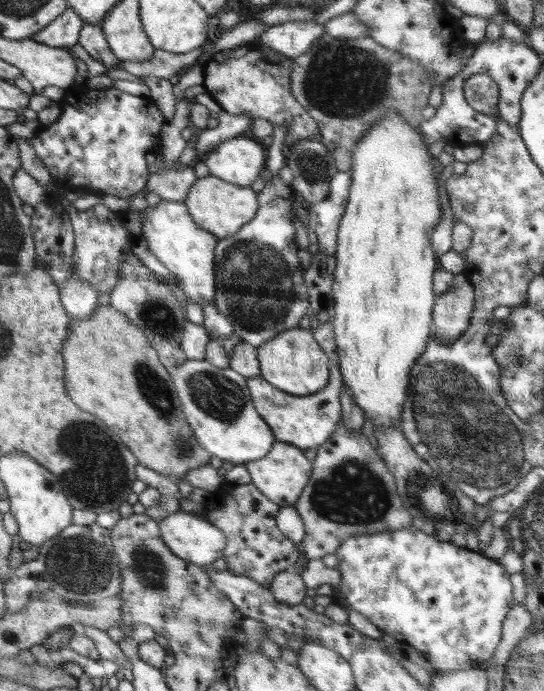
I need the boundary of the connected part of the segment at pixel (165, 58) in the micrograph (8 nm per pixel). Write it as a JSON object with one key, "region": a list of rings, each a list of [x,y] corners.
{"region":[[[207,43],[182,54],[156,48],[150,60],[143,60],[142,62],[123,60],[119,68],[139,77],[158,76],[158,78],[169,79],[174,74],[177,74],[181,68],[184,68],[184,66],[192,66],[197,63],[197,59],[204,52],[206,45]]]}

